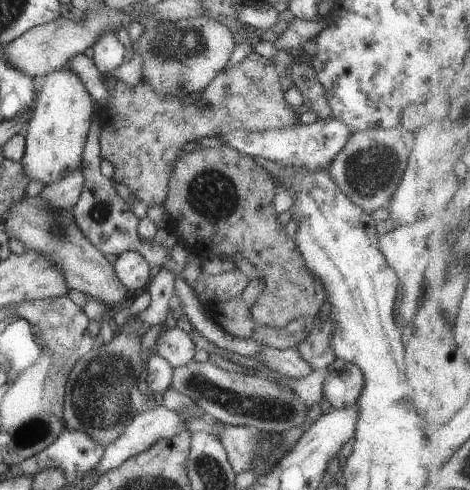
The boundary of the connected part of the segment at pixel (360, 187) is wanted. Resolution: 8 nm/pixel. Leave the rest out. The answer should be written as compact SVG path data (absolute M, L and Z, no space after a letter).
M401 126L357 131L349 135L345 146L333 157L326 171L341 192L368 215L378 208L387 208L390 196L401 180L414 135Z

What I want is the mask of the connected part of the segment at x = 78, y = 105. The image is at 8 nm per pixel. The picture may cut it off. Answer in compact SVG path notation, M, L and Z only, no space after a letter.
M65 67L39 78L37 87L35 106L23 133L24 153L18 161L29 180L37 180L45 186L80 168L83 145L95 108L94 100L80 78Z

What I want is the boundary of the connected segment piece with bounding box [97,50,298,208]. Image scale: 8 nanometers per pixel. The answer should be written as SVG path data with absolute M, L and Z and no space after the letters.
M253 50L235 65L223 67L200 91L184 94L173 98L171 95L158 94L149 86L147 81L135 85L127 85L113 76L106 76L104 83L108 92L106 105L98 109L97 117L100 122L98 143L101 160L111 162L114 173L113 182L124 184L139 202L146 208L161 205L168 193L167 182L172 171L175 155L188 142L205 138L205 136L219 137L235 129L246 131L264 131L267 129L280 129L284 126L294 125L298 121L295 115L295 106L290 106L283 99L283 90L279 84L280 69L270 59L260 56Z

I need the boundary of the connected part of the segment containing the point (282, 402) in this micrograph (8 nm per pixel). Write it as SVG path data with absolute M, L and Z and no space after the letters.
M191 360L183 366L174 367L170 388L190 398L195 406L201 407L203 412L210 414L216 421L221 421L225 425L253 427L261 432L281 433L292 426L299 426L305 420L307 412L301 399L279 383L266 379L263 375L224 371L210 362L198 363Z

